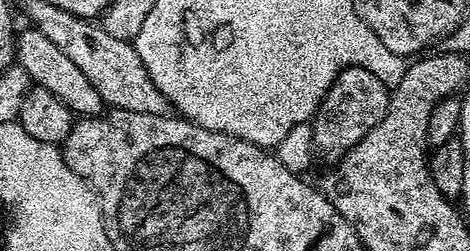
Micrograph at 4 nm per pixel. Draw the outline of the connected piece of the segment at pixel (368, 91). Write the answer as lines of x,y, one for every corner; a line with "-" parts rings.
347,66
333,80
329,92
323,97
323,103
315,111
313,119
314,145
321,148
332,160
338,160
354,148
366,134
385,116
389,108
391,95
389,87
381,84
373,72
364,66

